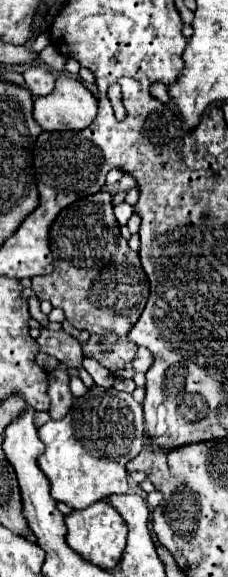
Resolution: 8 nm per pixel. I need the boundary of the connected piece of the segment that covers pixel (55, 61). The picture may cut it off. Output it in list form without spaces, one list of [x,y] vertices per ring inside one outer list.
[[[48,45],[38,54],[37,58],[42,60],[45,64],[48,65],[49,68],[53,70],[65,70],[67,58],[61,54],[61,52],[55,46]]]

